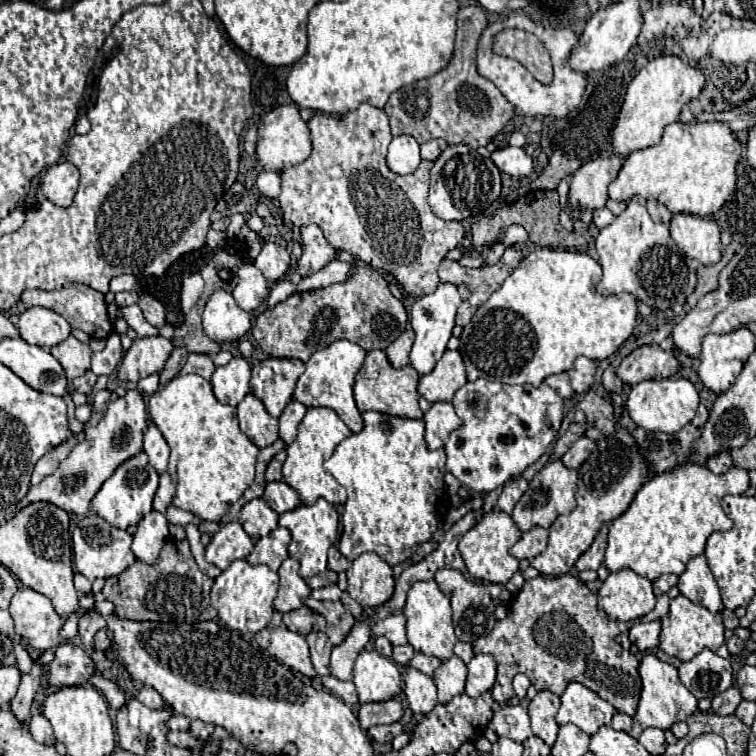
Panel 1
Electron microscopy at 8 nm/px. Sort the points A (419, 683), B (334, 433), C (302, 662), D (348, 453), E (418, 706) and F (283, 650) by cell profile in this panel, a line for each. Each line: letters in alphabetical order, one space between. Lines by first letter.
A E
B
C F
D

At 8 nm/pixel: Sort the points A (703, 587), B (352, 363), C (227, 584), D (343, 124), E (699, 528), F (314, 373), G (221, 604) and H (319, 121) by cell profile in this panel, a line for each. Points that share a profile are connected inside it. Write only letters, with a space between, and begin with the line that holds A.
A
B F
C G
D H
E

